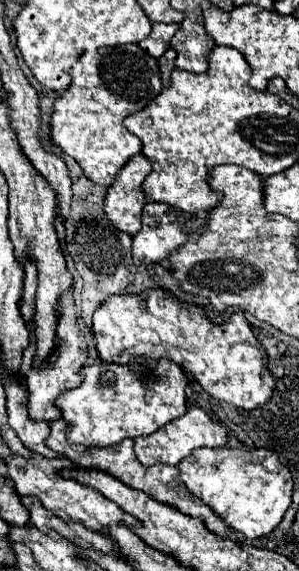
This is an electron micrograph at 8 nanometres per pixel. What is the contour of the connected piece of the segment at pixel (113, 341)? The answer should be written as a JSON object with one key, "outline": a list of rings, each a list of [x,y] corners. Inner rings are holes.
{"outline":[[[164,289],[142,295],[110,297],[94,313],[96,349],[104,363],[140,365],[150,359],[170,359],[178,363],[202,389],[244,411],[266,405],[274,391],[274,377],[268,371],[268,357],[262,343],[250,331],[242,313],[234,313],[224,325],[212,325],[196,305],[178,303],[166,297]]]}

